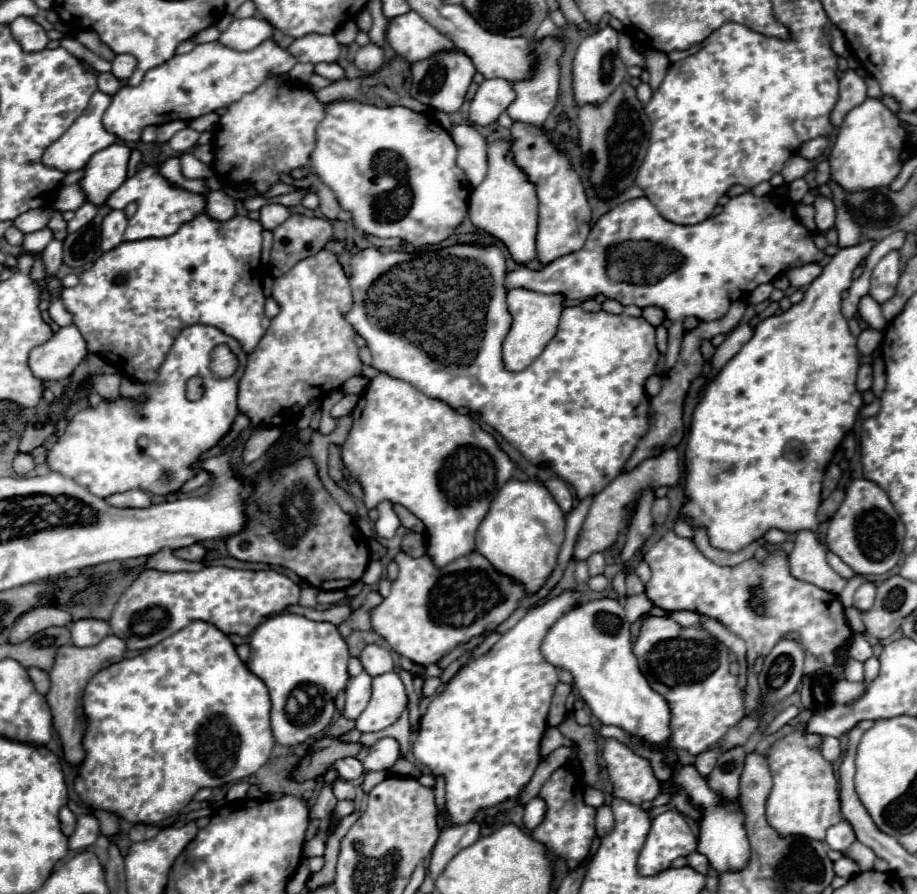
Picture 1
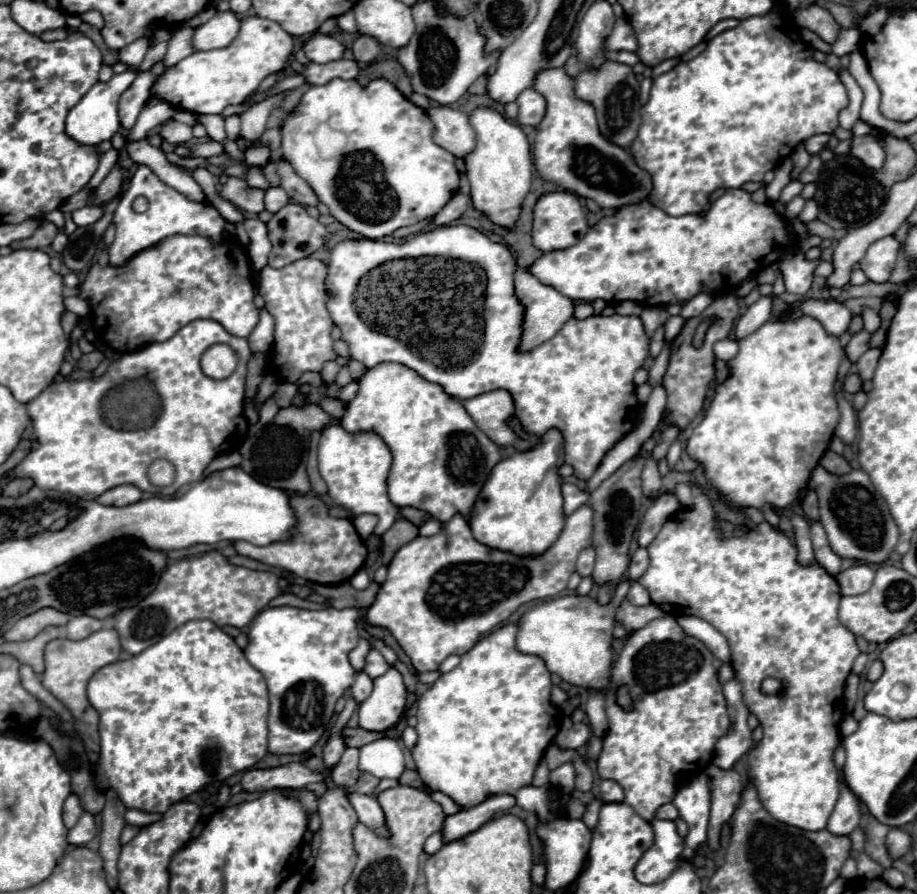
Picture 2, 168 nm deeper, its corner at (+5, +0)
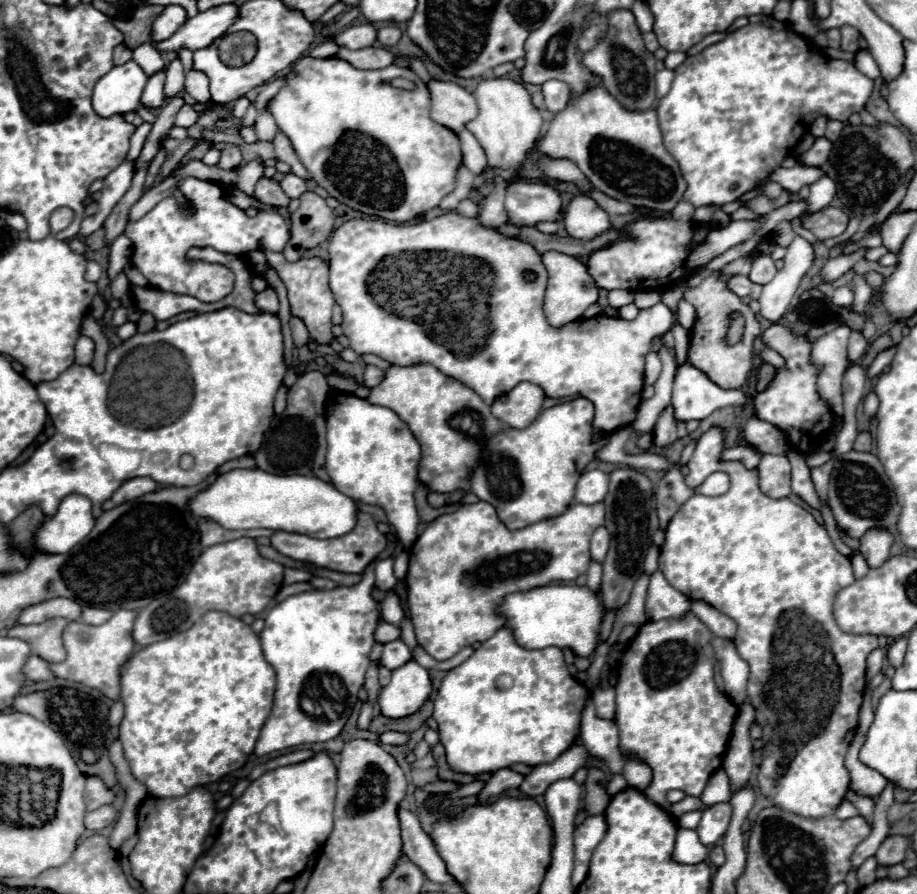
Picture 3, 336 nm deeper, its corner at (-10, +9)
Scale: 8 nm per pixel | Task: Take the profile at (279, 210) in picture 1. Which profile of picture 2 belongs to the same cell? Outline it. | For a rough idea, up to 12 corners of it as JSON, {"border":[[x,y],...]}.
{"border":[[281,187],[265,191],[265,209],[277,213],[289,203]]}

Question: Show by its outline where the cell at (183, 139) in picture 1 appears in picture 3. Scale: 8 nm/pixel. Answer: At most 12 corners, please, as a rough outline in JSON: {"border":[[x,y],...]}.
{"border":[[184,104],[174,124],[190,128],[198,120],[198,112]]}

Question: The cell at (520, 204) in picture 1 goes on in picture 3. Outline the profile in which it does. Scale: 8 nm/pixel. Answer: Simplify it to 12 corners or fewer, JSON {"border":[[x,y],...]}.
{"border":[[482,80],[468,130],[488,166],[524,168],[542,128],[524,84]]}

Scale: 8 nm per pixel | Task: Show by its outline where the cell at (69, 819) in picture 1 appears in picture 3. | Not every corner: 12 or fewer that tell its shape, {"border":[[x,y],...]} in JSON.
{"border":[[100,778],[86,780],[88,810],[114,802],[114,792]]}

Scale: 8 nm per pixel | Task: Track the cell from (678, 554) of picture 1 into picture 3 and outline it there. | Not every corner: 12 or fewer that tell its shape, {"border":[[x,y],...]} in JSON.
{"border":[[710,428],[658,568],[738,624],[758,784],[832,816],[866,656],[850,558]]}

